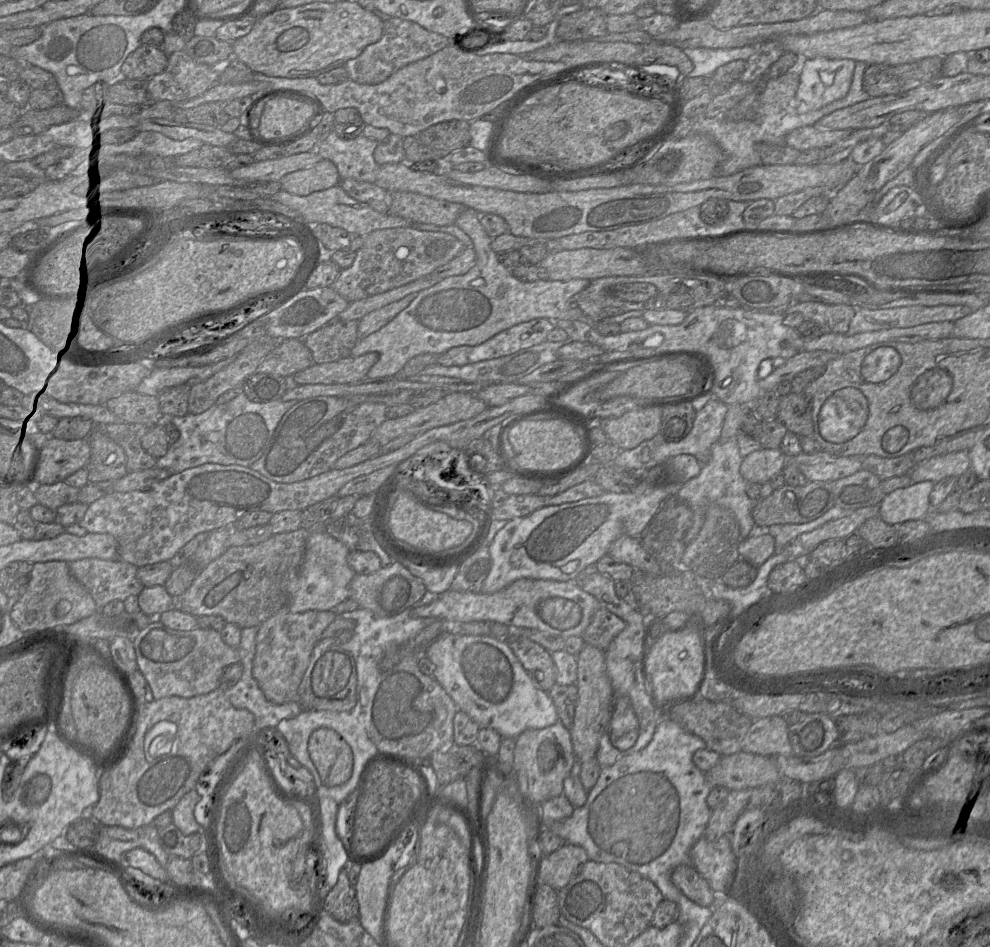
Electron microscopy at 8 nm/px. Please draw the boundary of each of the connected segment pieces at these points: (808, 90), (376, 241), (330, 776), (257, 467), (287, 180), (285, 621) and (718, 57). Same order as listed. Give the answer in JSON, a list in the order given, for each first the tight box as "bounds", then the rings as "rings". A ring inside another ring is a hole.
[{"bounds":[797,59,855,114],"rings":[[[807,59],[797,90],[799,114],[818,110],[844,98],[851,86],[855,64],[852,59]]]},{"bounds":[330,226,465,303],"rings":[[[415,226],[375,230],[365,237],[351,266],[341,269],[330,287],[351,303],[428,276],[459,255],[464,248],[465,245],[451,234],[423,231]]]},{"bounds":[308,728,353,787],"rings":[[[319,728],[308,740],[308,754],[318,770],[322,784],[328,787],[346,783],[353,769],[353,752],[334,730]]]},{"bounds":[250,396,388,483],"rings":[[[319,396],[319,397],[312,397],[312,398],[298,401],[283,415],[264,454],[261,456],[259,460],[254,462],[250,466],[250,468],[253,469],[254,471],[259,472],[260,474],[269,478],[270,480],[273,480],[279,483],[298,482],[298,481],[305,480],[305,479],[314,477],[316,475],[322,474],[324,472],[327,472],[333,468],[334,463],[340,457],[342,457],[347,452],[359,447],[360,445],[370,440],[375,429],[387,419],[387,416],[386,416],[387,408],[388,407],[383,403],[378,403],[378,402],[353,403],[344,397],[334,397],[334,396]]]},{"bounds":[279,159,340,196],"rings":[[[328,159],[283,176],[279,183],[281,189],[298,196],[307,196],[313,192],[325,190],[340,182],[336,166]]]},{"bounds":[252,605,336,704],"rings":[[[286,605],[258,627],[252,674],[267,700],[274,704],[285,704],[291,701],[298,702],[298,688],[309,665],[313,648],[321,639],[323,631],[335,619],[336,614],[332,610],[309,610],[302,613],[292,613],[287,609]]]},{"bounds":[685,44,759,77],"rings":[[[750,44],[735,48],[686,48],[685,54],[692,61],[694,68],[688,77],[713,75],[720,66],[734,61],[745,60],[757,51],[759,44]]]}]

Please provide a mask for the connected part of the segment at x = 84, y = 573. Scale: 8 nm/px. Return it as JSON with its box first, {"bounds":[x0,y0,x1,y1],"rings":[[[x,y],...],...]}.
{"bounds":[69,558,143,610],"rings":[[[85,558],[69,563],[71,575],[91,594],[98,610],[111,601],[138,596],[143,585],[137,578],[138,567],[117,560]]]}

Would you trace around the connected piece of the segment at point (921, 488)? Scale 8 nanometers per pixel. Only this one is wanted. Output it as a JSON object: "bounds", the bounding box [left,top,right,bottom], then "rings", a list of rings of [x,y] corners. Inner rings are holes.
{"bounds":[879,481,935,525],"rings":[[[922,481],[886,494],[879,504],[879,517],[890,525],[925,518],[934,486],[935,482]]]}

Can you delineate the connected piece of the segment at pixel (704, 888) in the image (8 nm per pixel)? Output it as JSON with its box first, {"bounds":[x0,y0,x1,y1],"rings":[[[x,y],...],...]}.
{"bounds":[671,864,715,907],"rings":[[[691,864],[677,866],[671,880],[688,899],[700,906],[708,907],[715,901],[715,891]]]}

